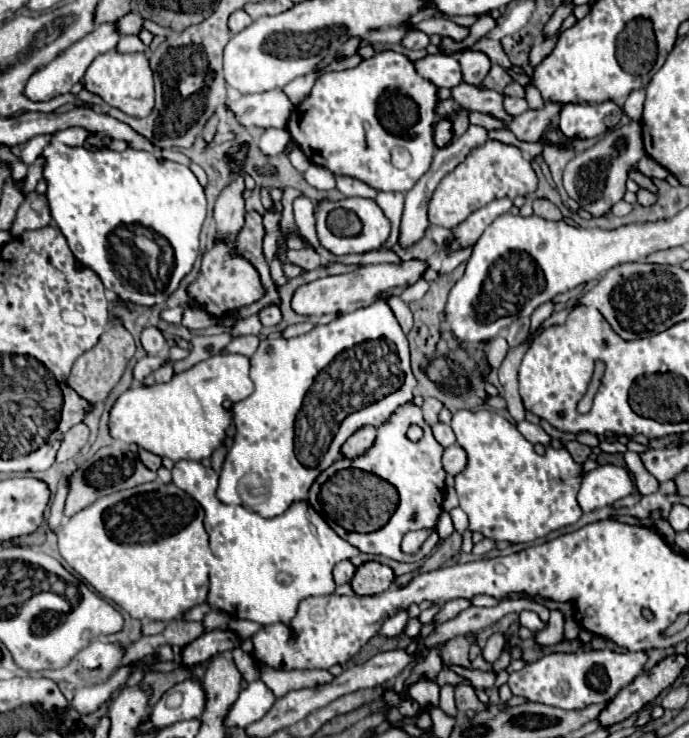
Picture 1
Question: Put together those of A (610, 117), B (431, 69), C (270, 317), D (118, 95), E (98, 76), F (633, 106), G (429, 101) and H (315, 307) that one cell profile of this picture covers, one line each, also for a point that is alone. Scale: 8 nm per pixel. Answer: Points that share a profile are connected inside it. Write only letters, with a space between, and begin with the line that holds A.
A
B
C
D E
F
G
H

